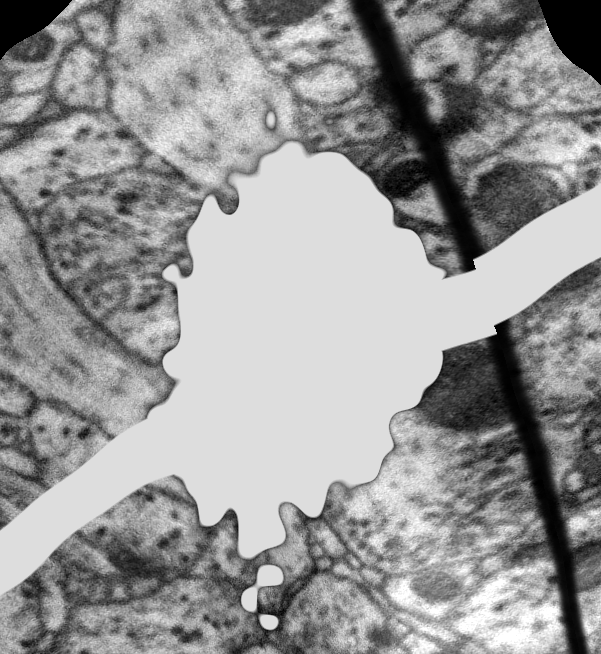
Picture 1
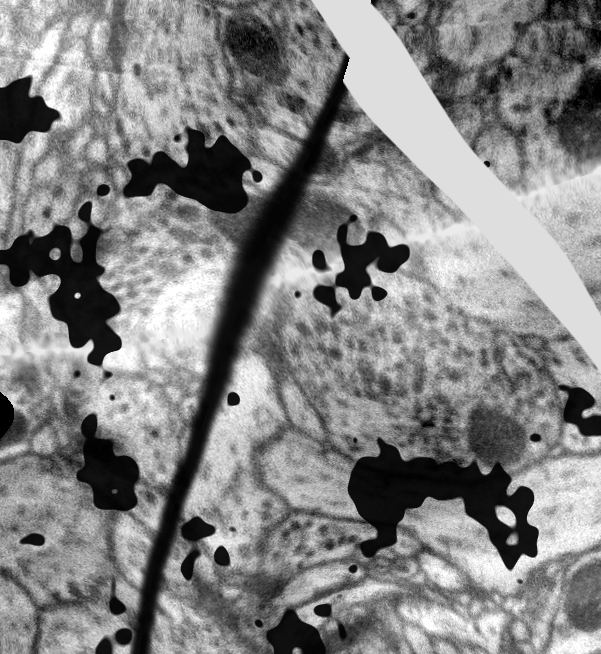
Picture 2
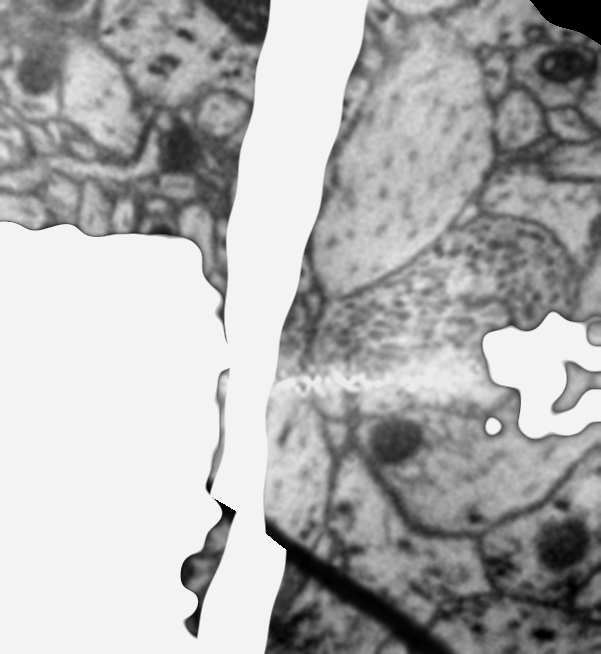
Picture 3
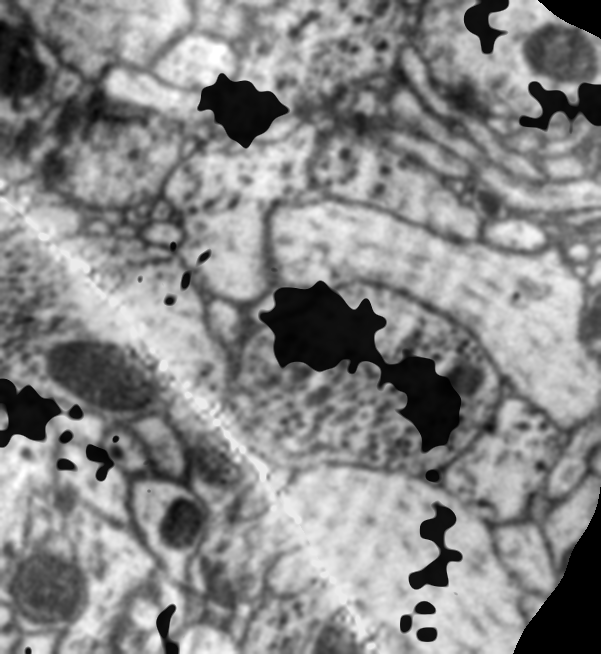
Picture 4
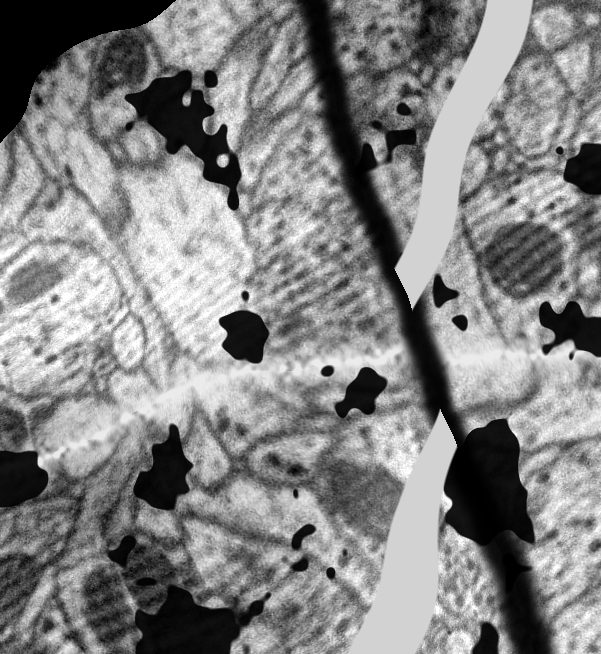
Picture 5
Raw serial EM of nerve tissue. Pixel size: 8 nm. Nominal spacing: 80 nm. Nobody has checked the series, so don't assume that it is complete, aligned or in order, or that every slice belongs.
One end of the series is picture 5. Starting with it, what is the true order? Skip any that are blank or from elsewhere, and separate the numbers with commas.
5, 3, 1, 4, 2

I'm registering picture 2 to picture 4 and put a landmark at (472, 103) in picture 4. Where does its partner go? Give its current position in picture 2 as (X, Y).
(351, 639)

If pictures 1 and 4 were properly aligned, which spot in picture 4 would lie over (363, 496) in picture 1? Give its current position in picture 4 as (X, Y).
(128, 290)

